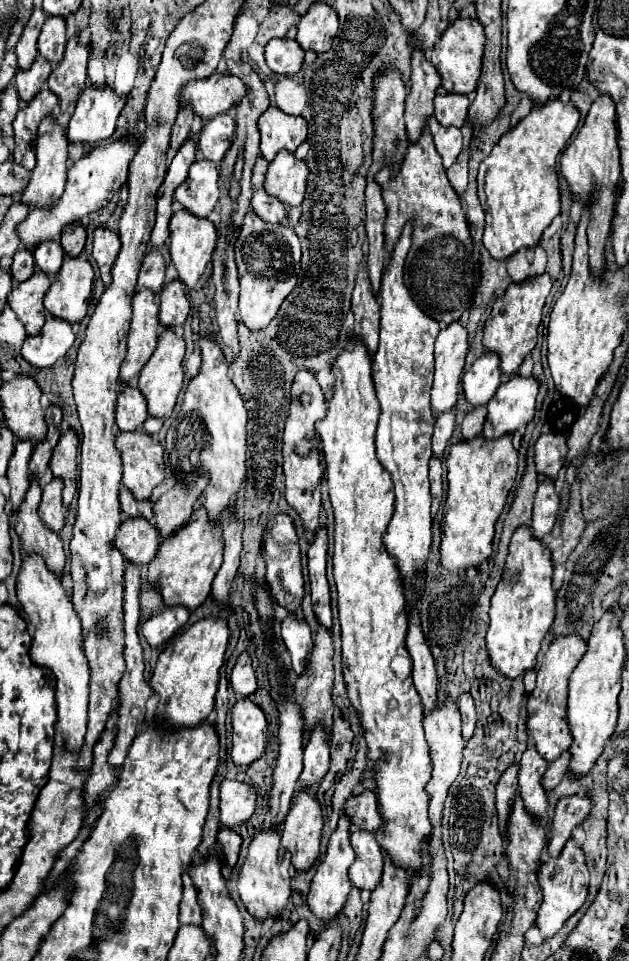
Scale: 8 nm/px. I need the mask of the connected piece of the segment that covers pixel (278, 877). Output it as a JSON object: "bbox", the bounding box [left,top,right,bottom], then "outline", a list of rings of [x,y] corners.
{"bbox":[238,823,292,919],"outline":[[[264,823],[256,833],[254,839],[248,847],[248,857],[240,869],[240,877],[238,877],[238,893],[240,899],[244,901],[246,909],[256,917],[256,919],[266,919],[270,915],[280,917],[288,897],[292,895],[290,889],[290,853],[288,851],[280,851],[280,829],[272,827],[268,823]]]}

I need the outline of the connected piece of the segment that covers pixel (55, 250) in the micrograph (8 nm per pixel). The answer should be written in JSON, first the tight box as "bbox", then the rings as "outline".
{"bbox":[34,241,64,275],"outline":[[[46,241],[44,245],[38,245],[34,249],[34,259],[36,259],[36,265],[48,273],[48,275],[56,275],[62,267],[62,259],[64,259],[64,251],[60,247],[60,243],[56,241]]]}

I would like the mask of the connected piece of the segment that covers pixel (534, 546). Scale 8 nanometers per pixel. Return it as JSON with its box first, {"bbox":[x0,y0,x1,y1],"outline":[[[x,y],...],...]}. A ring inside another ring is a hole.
{"bbox":[486,525,556,679],"outline":[[[520,525],[512,535],[502,579],[492,595],[490,625],[486,633],[492,665],[510,679],[534,667],[542,639],[554,623],[556,591],[552,587],[552,573],[554,565],[550,549],[542,541],[536,541],[530,525]]]}

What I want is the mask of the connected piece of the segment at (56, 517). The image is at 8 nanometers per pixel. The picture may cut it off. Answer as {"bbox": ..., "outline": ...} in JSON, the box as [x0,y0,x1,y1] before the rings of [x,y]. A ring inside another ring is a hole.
{"bbox":[40,479,66,531],"outline":[[[60,479],[50,481],[46,487],[42,487],[42,501],[40,501],[40,519],[46,523],[48,529],[52,531],[60,531],[66,523],[66,515],[64,515],[64,505],[62,505],[62,489],[64,483]]]}

